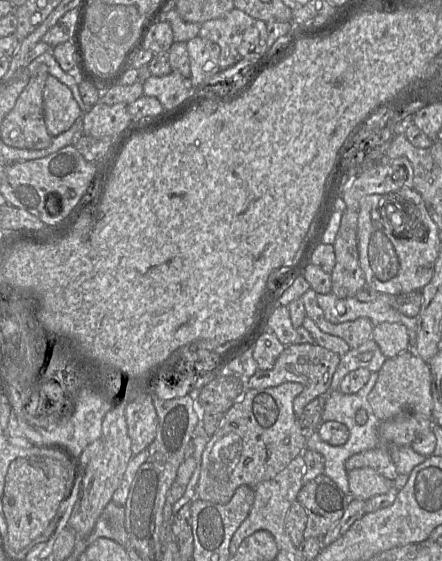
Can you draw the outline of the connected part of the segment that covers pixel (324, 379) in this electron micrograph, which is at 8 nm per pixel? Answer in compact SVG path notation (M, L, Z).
M316 343L314 344L290 344L285 347L277 358L271 370L258 369L246 382L247 389L265 389L277 387L283 383L295 382L303 385L303 391L294 399L293 409L300 416L304 408L314 399L325 397L328 393L333 375L339 365L340 356Z

